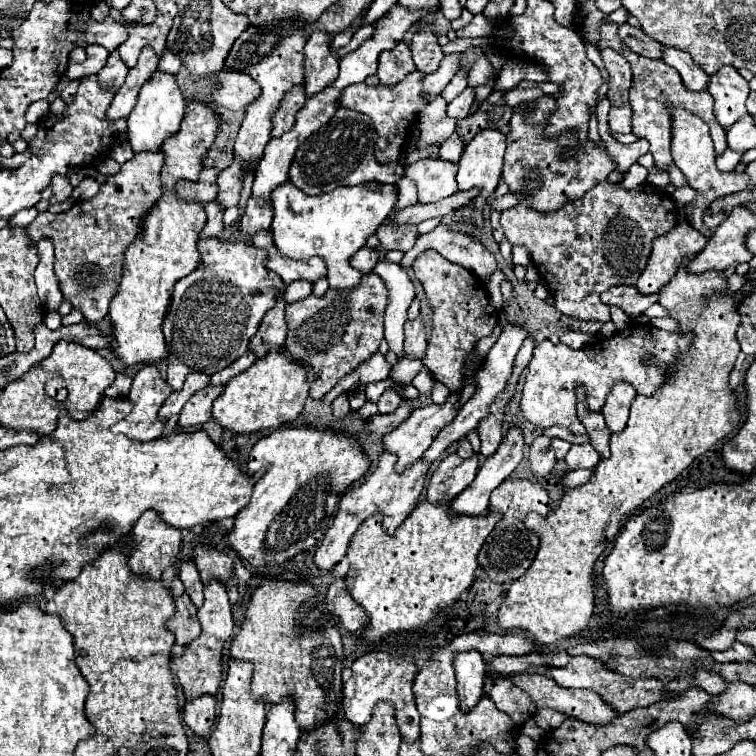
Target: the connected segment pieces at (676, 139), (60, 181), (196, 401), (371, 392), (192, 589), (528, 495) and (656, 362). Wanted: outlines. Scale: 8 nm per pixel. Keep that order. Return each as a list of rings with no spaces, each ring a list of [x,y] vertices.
[[[671,110],[671,122],[673,122],[673,138],[671,138],[671,156],[673,162],[679,166],[679,170],[683,172],[687,186],[691,186],[693,190],[697,190],[697,198],[689,204],[691,212],[689,212],[689,224],[705,234],[707,238],[711,238],[711,230],[707,230],[705,222],[703,222],[703,214],[709,208],[709,204],[717,198],[723,198],[727,194],[733,194],[737,190],[745,190],[749,176],[745,172],[721,172],[715,166],[715,150],[713,150],[713,140],[709,136],[709,128],[705,126],[705,122],[701,122],[701,118],[697,118],[695,114],[687,112],[687,110]]]
[[[55,176],[51,182],[51,190],[53,190],[51,204],[57,204],[57,202],[65,202],[71,196],[73,186],[69,184],[69,180],[65,176]]]
[[[207,386],[205,390],[199,390],[181,410],[179,414],[179,426],[189,428],[203,424],[211,418],[211,404],[213,400],[223,392],[223,386]]]
[[[385,378],[385,380],[381,380],[381,382],[373,382],[373,384],[369,384],[369,386],[365,388],[367,400],[377,402],[379,396],[383,394],[383,390],[387,390],[387,388],[391,388],[391,386],[393,386],[393,380],[391,380],[391,378]]]
[[[185,560],[181,564],[179,578],[181,578],[183,586],[185,586],[185,592],[191,596],[193,604],[195,606],[201,606],[201,602],[203,602],[203,582],[199,578],[199,572],[197,572],[193,560]]]
[[[511,478],[499,484],[491,494],[489,510],[501,512],[503,518],[497,522],[487,542],[479,552],[479,566],[487,572],[493,582],[513,582],[523,576],[535,560],[539,550],[539,536],[525,528],[523,520],[529,512],[537,512],[541,516],[549,514],[549,494],[541,482],[533,482],[533,478]]]
[[[629,324],[625,330],[619,330],[613,338],[595,340],[593,344],[573,350],[565,344],[553,344],[543,340],[535,346],[533,358],[527,364],[527,380],[523,386],[521,410],[523,416],[535,426],[565,426],[573,434],[585,434],[581,420],[577,418],[577,398],[575,388],[583,384],[587,390],[587,406],[593,412],[599,412],[605,404],[607,392],[617,382],[629,382],[637,388],[639,394],[651,396],[665,380],[665,376],[675,370],[673,360],[677,352],[685,350],[691,342],[691,336],[679,336],[675,332],[665,332],[649,324]]]

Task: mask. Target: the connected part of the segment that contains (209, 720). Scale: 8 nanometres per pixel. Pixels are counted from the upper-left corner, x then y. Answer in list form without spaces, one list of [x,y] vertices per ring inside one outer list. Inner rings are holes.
[[[209,694],[197,696],[197,698],[187,698],[183,716],[187,726],[201,736],[209,734],[209,728],[213,726],[215,720],[215,698]]]

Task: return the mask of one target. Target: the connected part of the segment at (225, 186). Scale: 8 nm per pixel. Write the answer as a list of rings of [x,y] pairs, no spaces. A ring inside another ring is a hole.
[[[237,158],[231,162],[229,168],[225,168],[219,174],[217,202],[223,204],[225,208],[237,206],[237,202],[241,198],[241,174],[245,174],[245,166],[241,166],[241,162],[237,162]]]

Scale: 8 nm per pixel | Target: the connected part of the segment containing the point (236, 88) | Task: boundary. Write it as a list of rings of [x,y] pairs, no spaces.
[[[221,70],[213,74],[219,88],[213,94],[213,100],[227,110],[245,110],[251,102],[255,102],[261,94],[261,86],[249,78],[245,72],[227,72]]]

